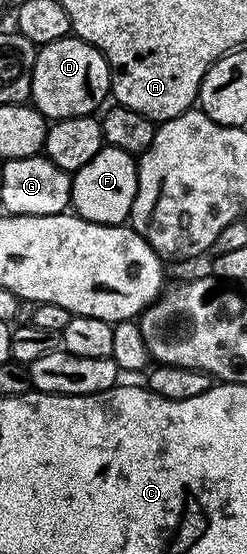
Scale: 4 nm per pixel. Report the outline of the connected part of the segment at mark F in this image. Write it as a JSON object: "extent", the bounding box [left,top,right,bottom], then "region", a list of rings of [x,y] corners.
{"extent":[71,147,137,224],"region":[[[102,147],[101,152],[95,154],[91,162],[87,162],[87,166],[72,173],[72,178],[71,208],[76,215],[96,224],[125,224],[129,220],[129,211],[135,202],[135,190],[137,189],[137,160],[134,156],[118,148]]]}

